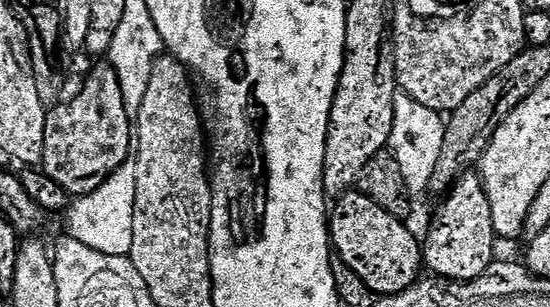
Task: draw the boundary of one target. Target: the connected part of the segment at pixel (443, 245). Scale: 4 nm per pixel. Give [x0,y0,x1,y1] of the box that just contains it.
[424,170,496,282]

